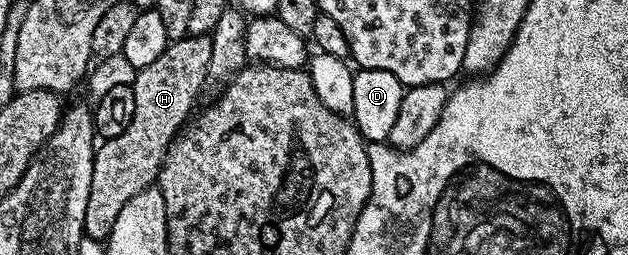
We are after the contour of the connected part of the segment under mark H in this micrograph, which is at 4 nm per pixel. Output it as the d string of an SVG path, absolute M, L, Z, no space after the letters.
M187 34L184 39L171 41L152 65L137 68L138 76L132 79L136 97L132 122L120 137L105 140L94 152L92 189L88 189L88 209L84 209L85 238L109 239L120 209L157 180L170 142L187 126L194 102L206 87L208 61L212 61L210 36Z

